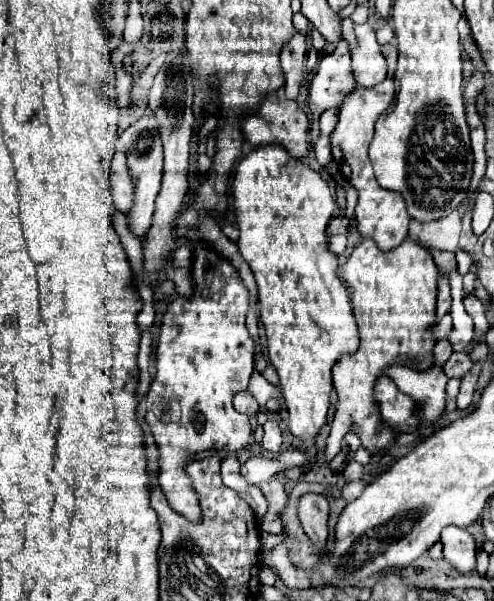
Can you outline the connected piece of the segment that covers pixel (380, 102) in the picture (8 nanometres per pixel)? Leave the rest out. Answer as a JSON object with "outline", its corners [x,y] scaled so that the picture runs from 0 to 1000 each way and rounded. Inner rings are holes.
{"outline":[[[781,72],[769,78],[773,92],[785,101],[785,125],[773,138],[761,145],[729,145],[721,141],[684,178],[684,208],[676,221],[668,225],[672,238],[672,261],[684,271],[696,298],[725,318],[725,338],[721,338],[721,378],[737,394],[753,394],[773,418],[789,418],[802,408],[810,408],[826,388],[830,358],[822,348],[822,334],[806,318],[773,314],[757,295],[749,265],[745,265],[745,241],[757,228],[757,208],[765,195],[781,185],[781,178],[794,168],[798,138],[794,125],[802,118],[802,78],[794,72]]]}

